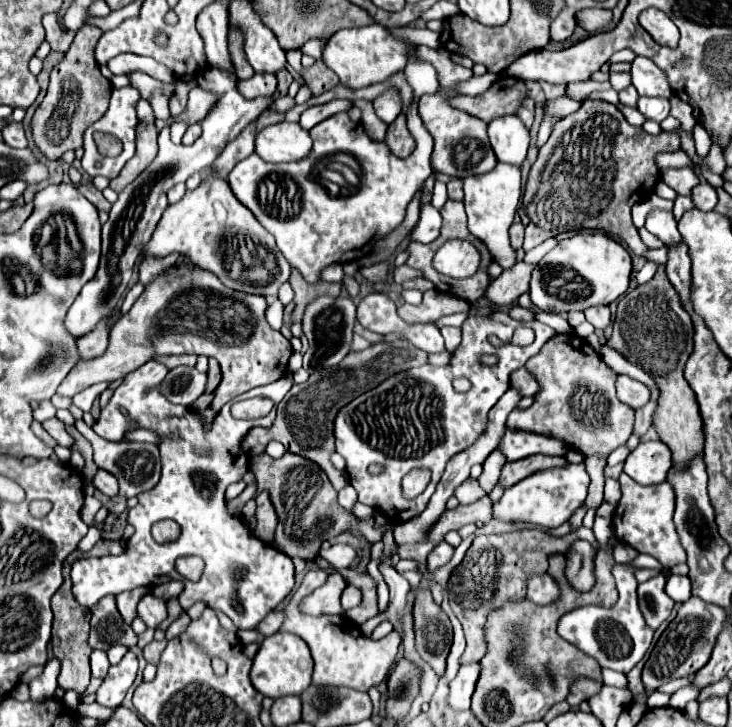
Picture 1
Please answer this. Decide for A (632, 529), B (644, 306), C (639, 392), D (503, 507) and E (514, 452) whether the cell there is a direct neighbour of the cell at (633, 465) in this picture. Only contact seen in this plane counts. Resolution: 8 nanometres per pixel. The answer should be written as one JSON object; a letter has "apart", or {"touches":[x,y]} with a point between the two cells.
{"A":{"touches":[640,483]},"B":{"touches":[669,449]},"C":"apart","D":"apart","E":"apart"}

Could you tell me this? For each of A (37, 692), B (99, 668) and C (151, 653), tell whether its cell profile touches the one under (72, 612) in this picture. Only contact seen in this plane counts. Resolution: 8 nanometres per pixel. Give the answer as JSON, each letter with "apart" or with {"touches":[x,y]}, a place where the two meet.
{"A":{"touches":[59,671]},"B":{"touches":[90,663]},"C":"apart"}

